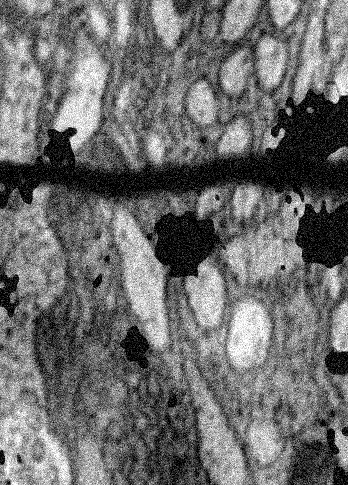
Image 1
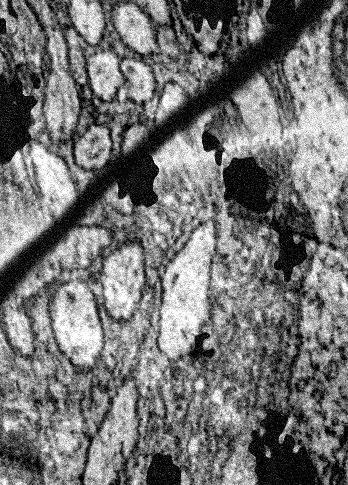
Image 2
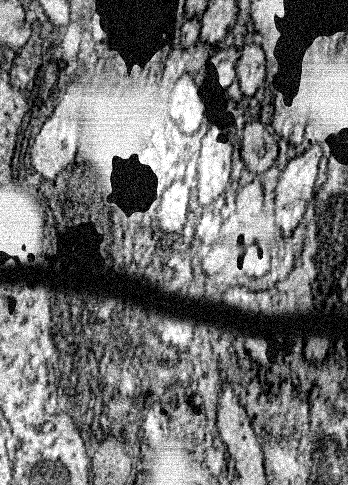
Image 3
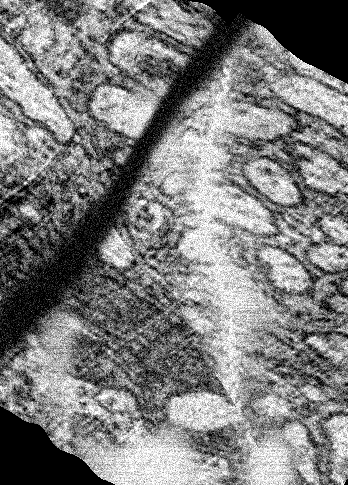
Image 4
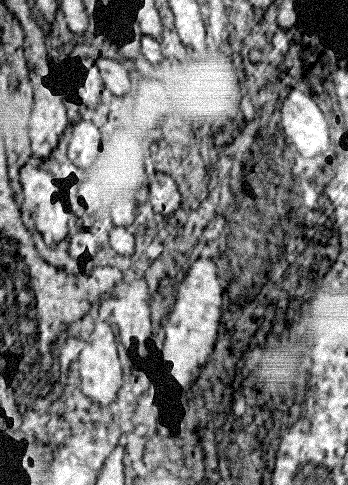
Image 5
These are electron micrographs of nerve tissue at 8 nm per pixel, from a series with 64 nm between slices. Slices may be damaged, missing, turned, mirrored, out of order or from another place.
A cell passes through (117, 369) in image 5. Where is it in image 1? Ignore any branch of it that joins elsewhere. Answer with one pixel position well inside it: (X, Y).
(249, 326)

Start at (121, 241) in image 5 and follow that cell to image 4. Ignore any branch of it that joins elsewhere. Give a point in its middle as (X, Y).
(173, 184)

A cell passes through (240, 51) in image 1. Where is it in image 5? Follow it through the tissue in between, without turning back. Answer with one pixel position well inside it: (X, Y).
(116, 78)

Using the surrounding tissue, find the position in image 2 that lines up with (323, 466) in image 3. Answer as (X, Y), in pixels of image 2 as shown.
(25, 466)

